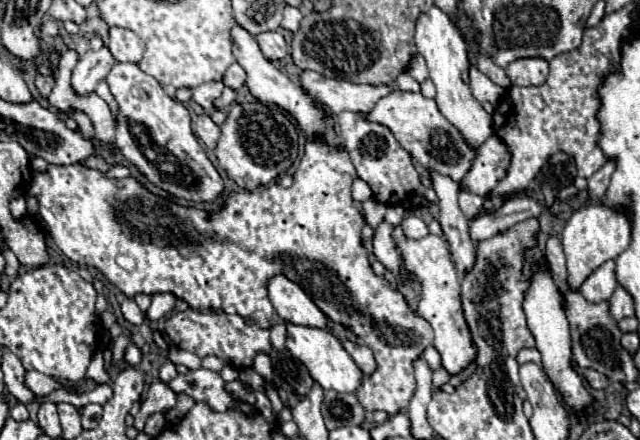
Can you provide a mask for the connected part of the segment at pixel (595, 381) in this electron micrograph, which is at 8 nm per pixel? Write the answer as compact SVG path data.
M585 369L583 371L583 377L587 379L587 383L593 387L593 389L605 389L607 387L607 377L605 375L601 375L599 371L595 371L595 369Z

